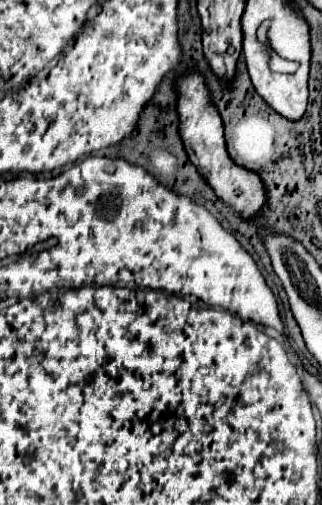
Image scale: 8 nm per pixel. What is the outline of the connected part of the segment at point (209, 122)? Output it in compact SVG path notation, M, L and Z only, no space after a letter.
M192 70L188 76L182 76L178 82L178 114L180 114L180 136L184 140L184 148L190 156L190 162L198 168L198 174L208 182L208 186L216 192L216 196L230 204L236 214L240 214L244 220L250 220L256 216L256 212L262 212L268 206L268 194L262 178L236 164L228 150L224 140L224 126L218 110L210 104L208 88L204 84L204 78Z

